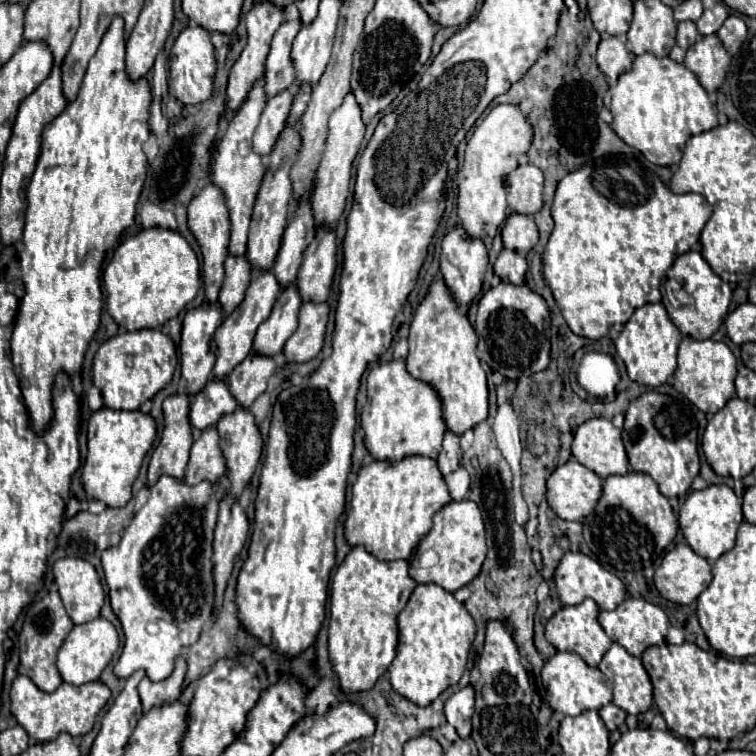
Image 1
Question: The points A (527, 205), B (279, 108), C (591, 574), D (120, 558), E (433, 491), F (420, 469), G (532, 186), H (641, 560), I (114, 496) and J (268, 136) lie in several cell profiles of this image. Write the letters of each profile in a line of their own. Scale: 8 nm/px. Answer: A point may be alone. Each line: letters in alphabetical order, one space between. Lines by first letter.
A G
B J
C
D
E F
H
I

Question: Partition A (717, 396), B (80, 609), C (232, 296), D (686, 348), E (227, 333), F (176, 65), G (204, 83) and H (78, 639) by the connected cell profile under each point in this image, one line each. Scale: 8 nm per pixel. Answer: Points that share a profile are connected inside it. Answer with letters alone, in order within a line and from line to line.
A D
B
C
E
F G
H

